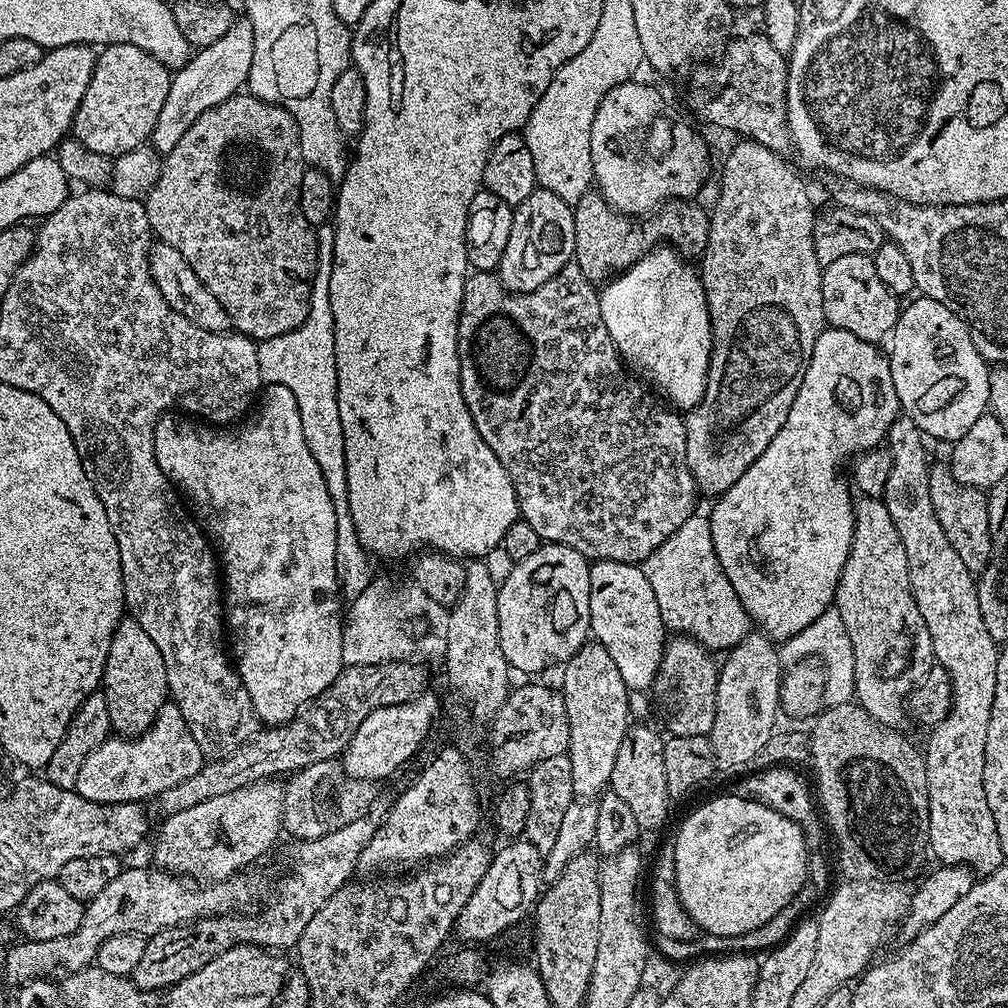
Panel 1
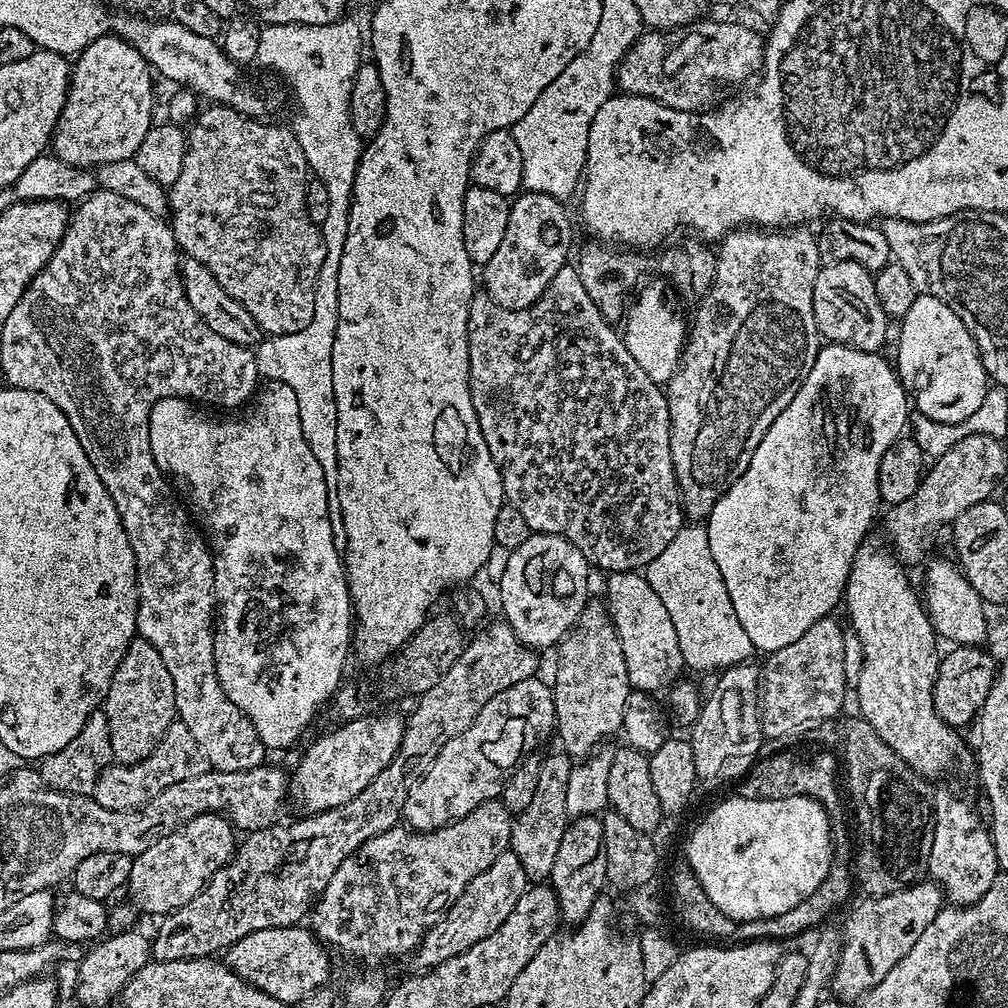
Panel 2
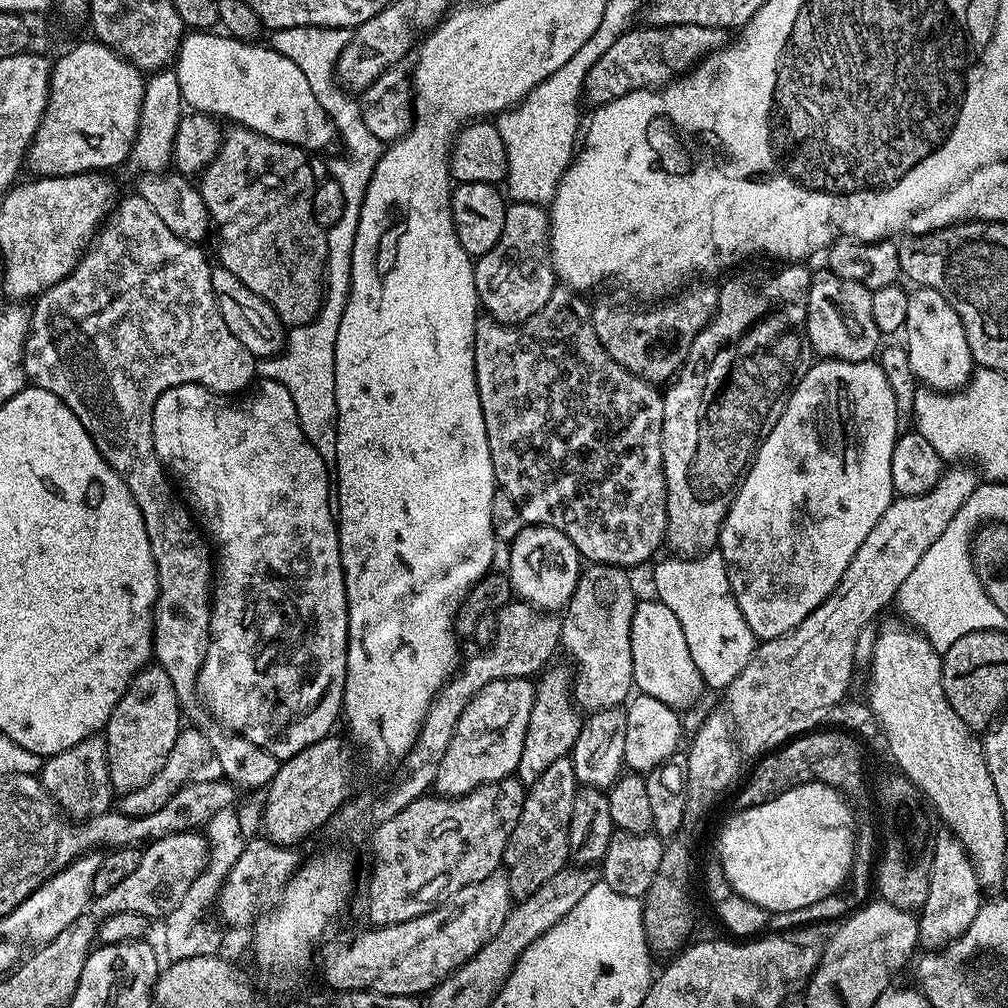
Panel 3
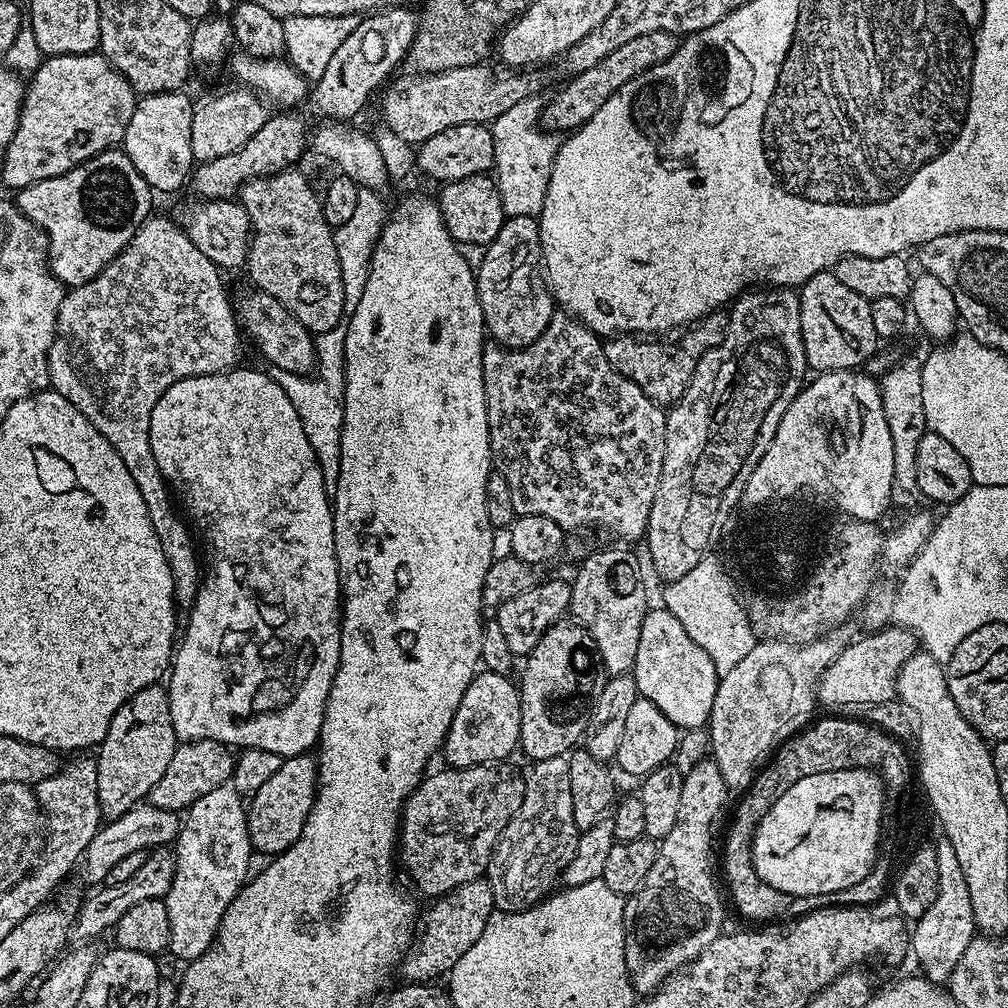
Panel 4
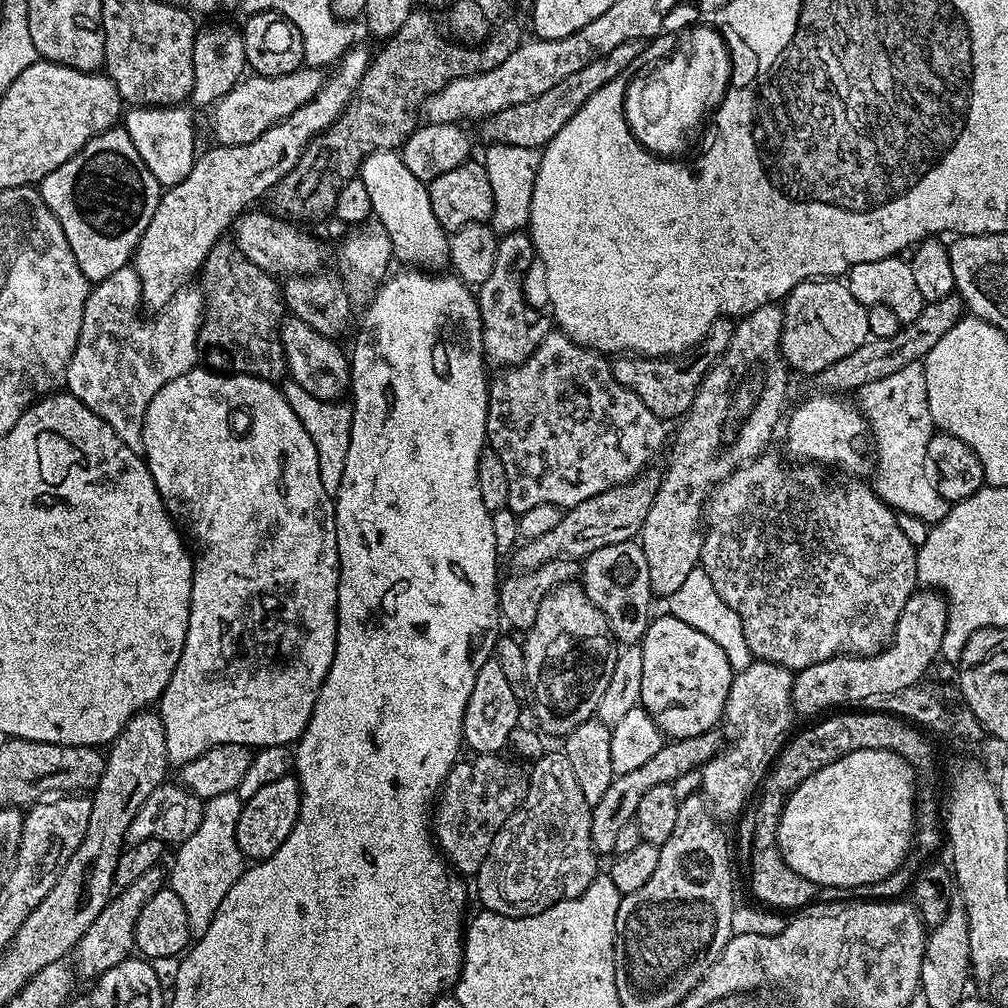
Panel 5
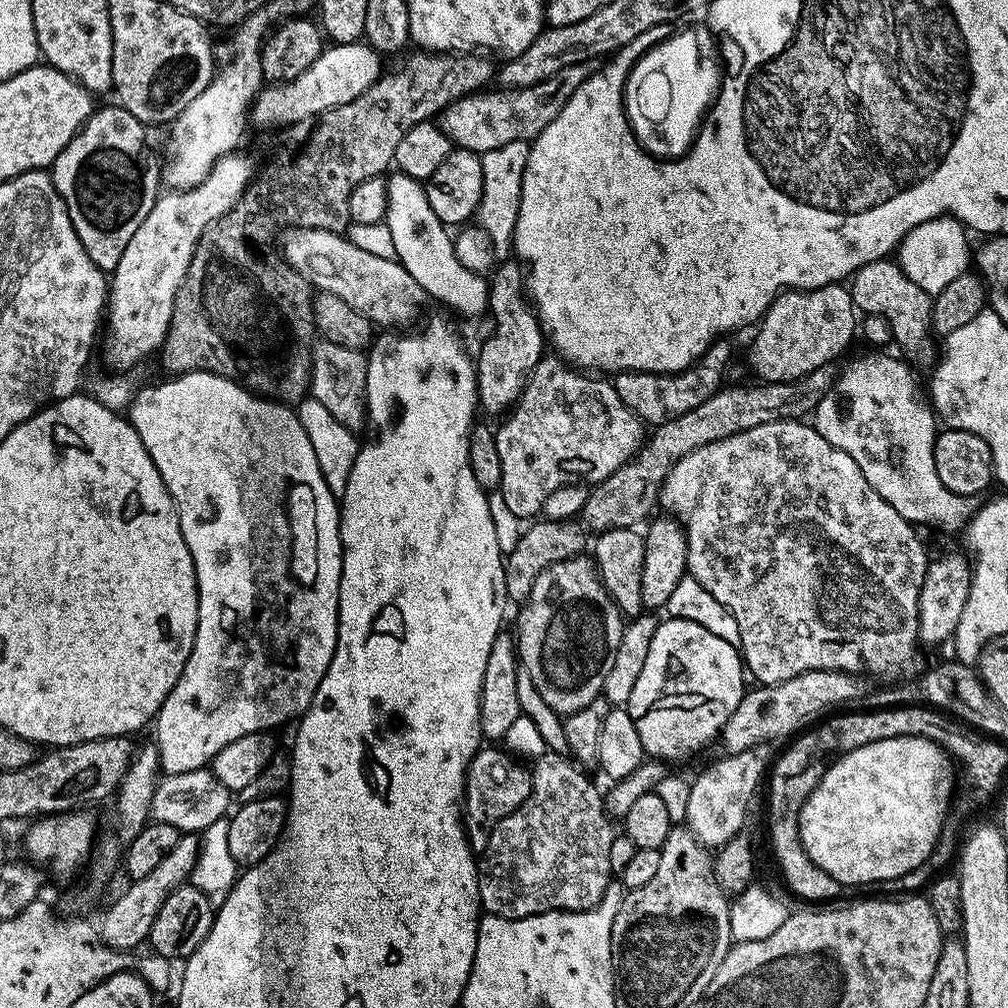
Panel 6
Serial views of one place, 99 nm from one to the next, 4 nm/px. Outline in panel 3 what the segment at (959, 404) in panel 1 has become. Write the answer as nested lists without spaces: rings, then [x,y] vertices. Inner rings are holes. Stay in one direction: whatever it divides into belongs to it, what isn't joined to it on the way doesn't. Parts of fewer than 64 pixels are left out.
[[[917,287],[915,291],[911,293],[910,303],[906,306],[906,318],[910,322],[910,332],[912,328],[912,344],[910,343],[912,372],[918,377],[921,385],[934,386],[937,392],[957,391],[970,379],[970,367],[968,368],[970,353],[966,330],[961,325],[959,314],[952,310],[950,302],[946,298],[942,298],[942,294],[938,294],[938,290]]]

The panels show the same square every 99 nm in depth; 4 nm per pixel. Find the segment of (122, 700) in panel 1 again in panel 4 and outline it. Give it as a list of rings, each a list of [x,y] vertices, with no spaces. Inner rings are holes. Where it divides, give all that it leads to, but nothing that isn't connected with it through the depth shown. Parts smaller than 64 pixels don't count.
[[[159,683],[138,690],[114,714],[106,738],[98,745],[94,759],[98,770],[98,802],[105,821],[118,819],[137,804],[147,801],[158,778],[166,774],[170,758],[178,747],[176,731],[170,718],[168,693]]]

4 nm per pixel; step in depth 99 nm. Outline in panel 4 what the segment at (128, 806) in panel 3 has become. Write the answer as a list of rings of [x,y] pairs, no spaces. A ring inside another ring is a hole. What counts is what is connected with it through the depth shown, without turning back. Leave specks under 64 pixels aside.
[[[190,740],[181,743],[174,758],[170,758],[170,766],[166,766],[166,774],[162,774],[162,778],[158,778],[158,786],[150,790],[147,803],[164,811],[183,813],[196,799],[231,781],[233,763],[234,752],[229,745],[213,740]]]

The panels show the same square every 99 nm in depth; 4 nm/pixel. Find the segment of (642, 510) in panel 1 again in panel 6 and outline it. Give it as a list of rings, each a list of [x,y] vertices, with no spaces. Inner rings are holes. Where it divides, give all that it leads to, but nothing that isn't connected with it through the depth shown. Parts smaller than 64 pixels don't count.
[[[555,354],[541,356],[524,392],[500,422],[500,428],[495,429],[498,458],[502,458],[502,482],[498,490],[502,498],[506,498],[506,506],[521,518],[535,517],[543,509],[546,498],[559,487],[581,482],[588,486],[599,484],[633,459],[646,440],[644,421],[618,398],[618,390],[611,379],[589,374]]]

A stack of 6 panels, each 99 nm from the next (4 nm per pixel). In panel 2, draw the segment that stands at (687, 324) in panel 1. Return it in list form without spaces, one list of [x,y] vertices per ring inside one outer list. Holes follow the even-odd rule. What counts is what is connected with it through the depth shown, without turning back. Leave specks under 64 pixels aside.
[[[648,283],[635,293],[634,302],[629,303],[622,321],[622,335],[624,345],[630,350],[630,354],[634,354],[634,362],[638,362],[638,366],[642,366],[646,374],[650,374],[655,384],[664,386],[676,373],[684,355],[686,320],[676,313],[674,305],[664,301],[663,283]]]

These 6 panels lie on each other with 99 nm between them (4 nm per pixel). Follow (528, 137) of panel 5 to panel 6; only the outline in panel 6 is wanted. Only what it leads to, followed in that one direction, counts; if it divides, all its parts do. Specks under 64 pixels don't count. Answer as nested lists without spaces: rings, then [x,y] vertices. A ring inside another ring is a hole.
[[[591,63],[575,64],[558,70],[558,74],[534,86],[501,87],[500,92],[481,90],[465,94],[453,104],[445,106],[438,117],[439,126],[455,147],[465,148],[477,154],[506,146],[506,142],[531,142],[538,134],[542,134],[542,130],[546,130],[546,126],[550,126],[550,122],[554,122],[554,118],[558,118],[570,94],[574,94],[574,90],[578,90],[578,86],[582,86],[582,82],[586,82],[586,78],[591,76],[593,71]]]

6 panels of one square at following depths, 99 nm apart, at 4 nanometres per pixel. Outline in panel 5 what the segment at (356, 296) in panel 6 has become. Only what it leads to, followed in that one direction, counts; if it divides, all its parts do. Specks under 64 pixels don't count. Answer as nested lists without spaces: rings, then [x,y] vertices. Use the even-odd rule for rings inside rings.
[[[249,210],[243,213],[234,224],[236,249],[246,259],[254,262],[254,266],[258,266],[262,271],[271,272],[280,278],[310,276],[314,272],[321,271],[320,244],[310,233],[303,232],[300,229],[303,227],[297,226],[271,211],[268,211],[269,213],[256,211]]]

